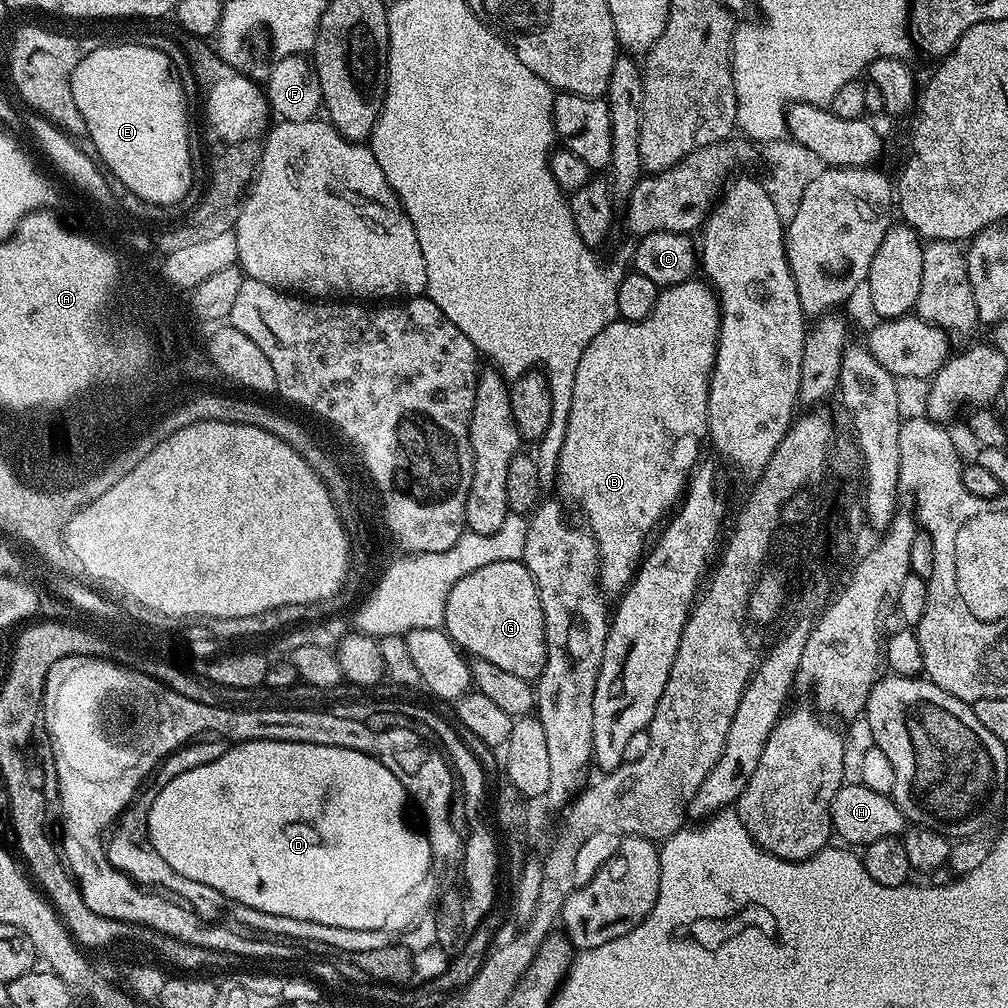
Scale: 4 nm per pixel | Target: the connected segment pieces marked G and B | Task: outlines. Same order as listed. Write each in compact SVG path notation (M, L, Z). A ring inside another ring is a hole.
M521 561L490 562L490 566L466 574L446 598L442 627L457 648L506 670L506 674L518 674L518 678L535 682L546 666L542 602L530 570Z
M693 278L681 284L671 284L669 288L663 289L660 297L654 302L654 310L650 310L646 318L641 320L618 318L613 324L606 326L606 330L602 330L602 334L595 336L594 342L586 346L582 354L582 362L578 362L578 370L574 374L574 398L570 402L570 418L566 426L566 442L562 442L560 460L556 464L555 483L560 484L559 499L569 505L577 504L581 514L588 519L587 531L591 532L596 539L600 551L600 586L605 593L623 593L624 589L632 583L632 579L636 576L636 569L646 555L646 545L650 537L657 531L661 521L679 505L684 490L688 487L689 476L701 463L700 447L706 444L708 434L708 387L712 377L712 367L716 361L716 343L719 333L720 301L716 299L715 291L703 279Z

